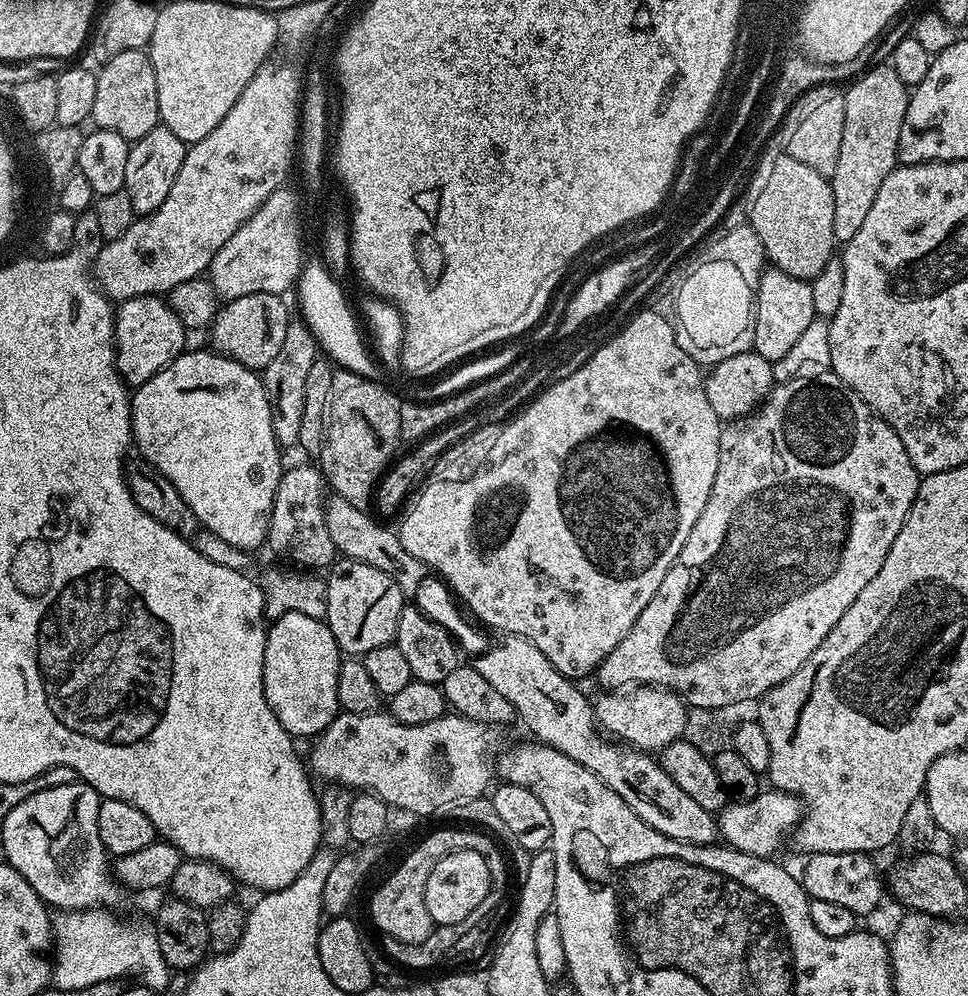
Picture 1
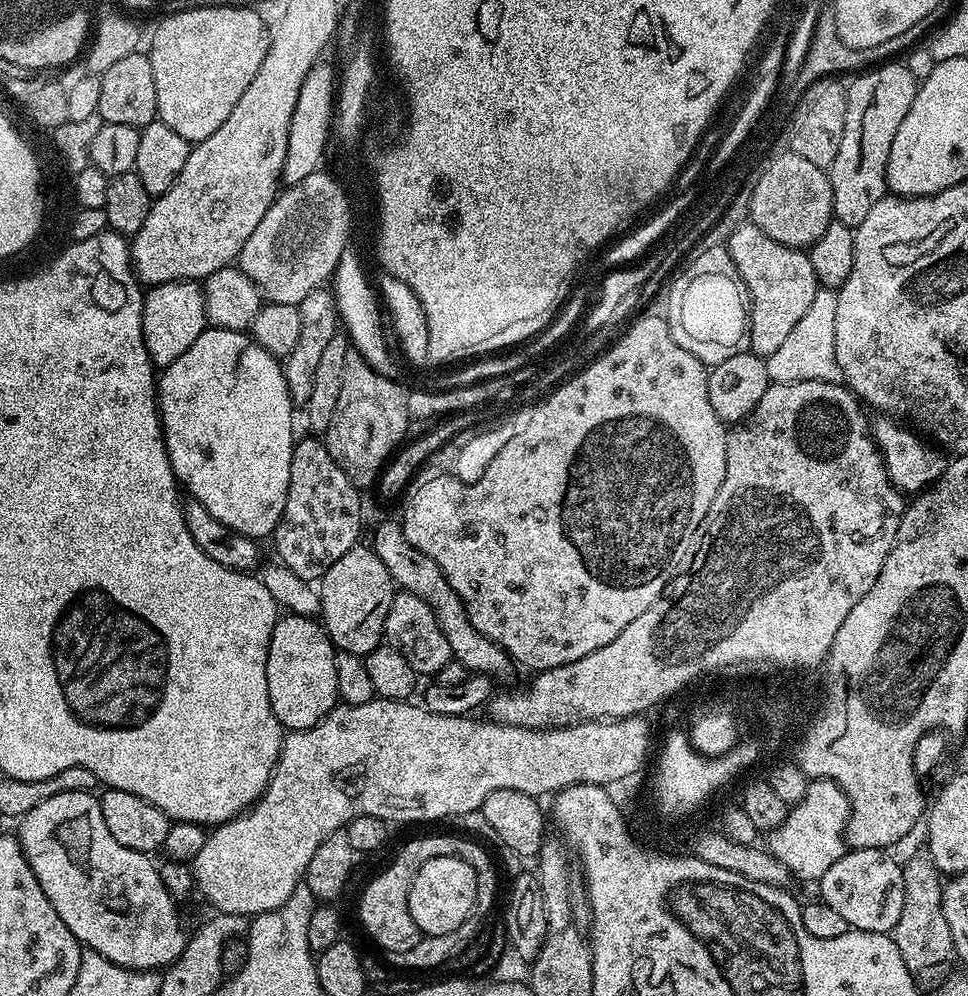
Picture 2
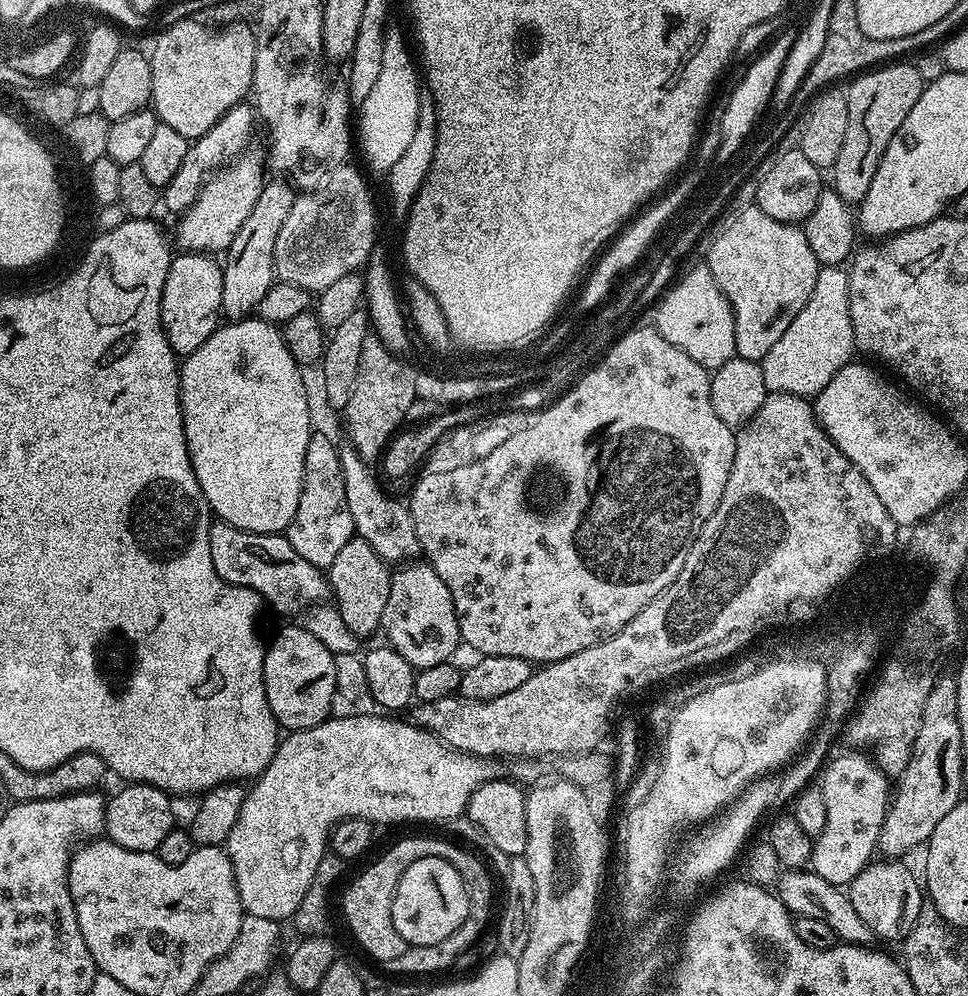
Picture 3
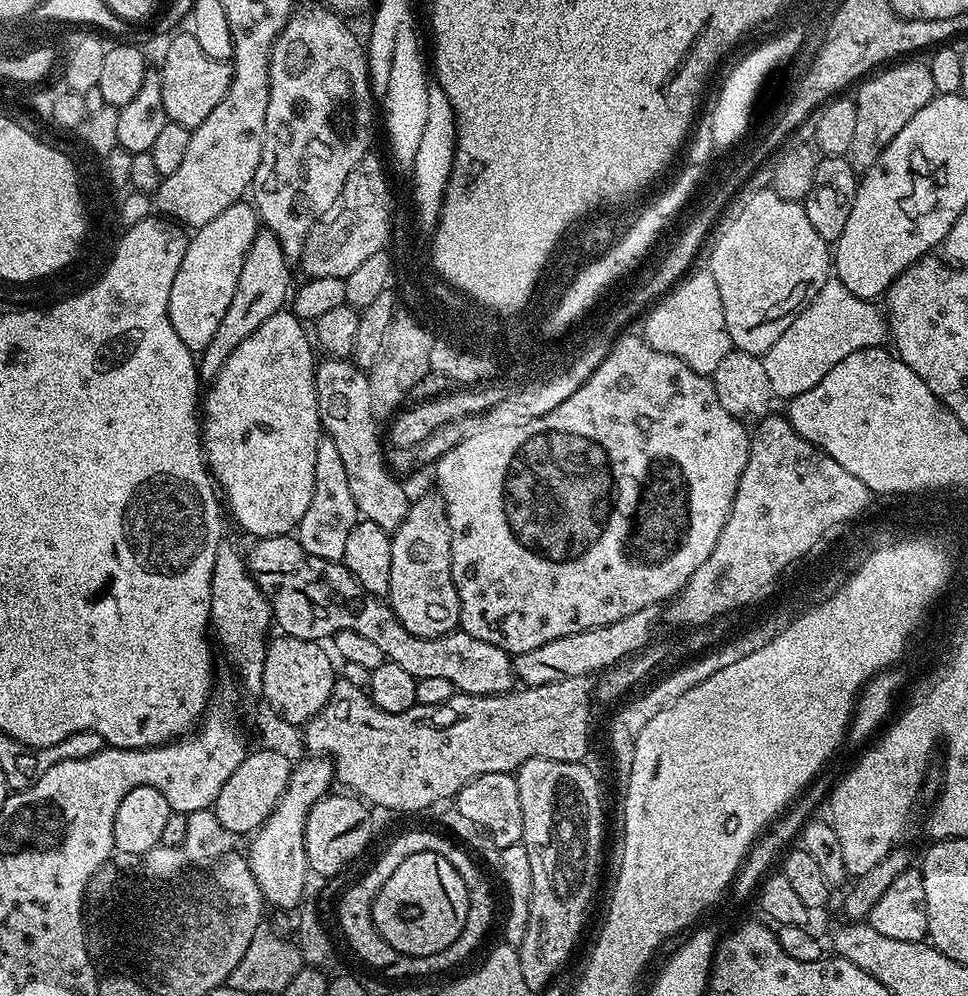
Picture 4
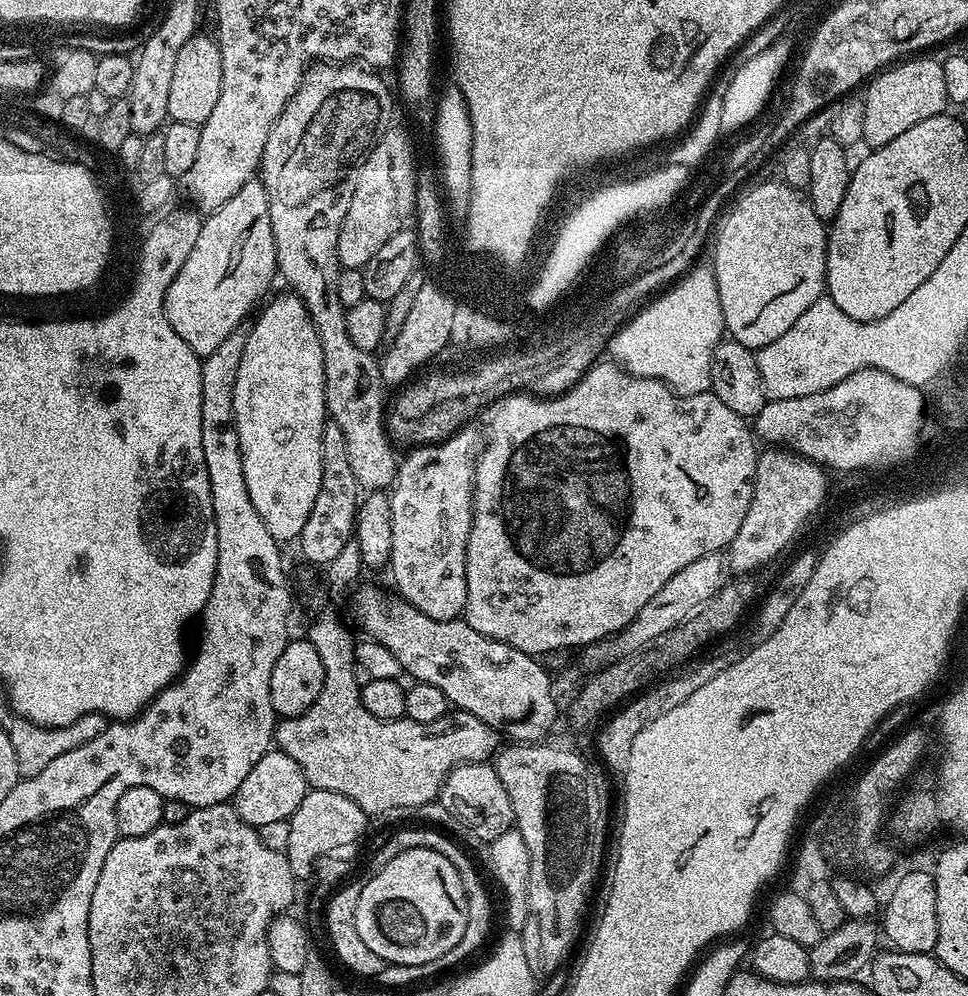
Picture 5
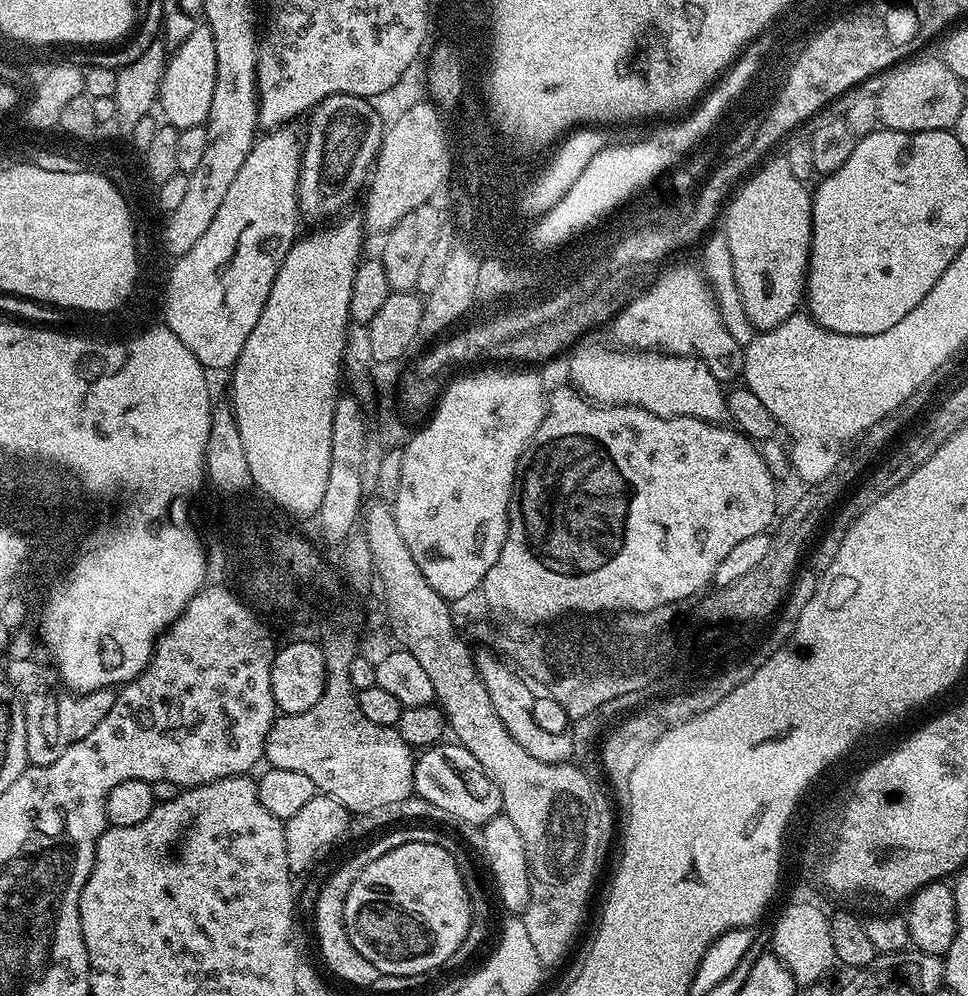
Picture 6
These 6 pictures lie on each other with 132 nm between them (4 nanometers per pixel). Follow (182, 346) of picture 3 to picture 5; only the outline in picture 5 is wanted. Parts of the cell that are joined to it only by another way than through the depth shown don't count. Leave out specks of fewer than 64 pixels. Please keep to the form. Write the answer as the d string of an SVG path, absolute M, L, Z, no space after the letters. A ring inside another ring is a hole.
M254 178L246 182L246 186L242 186L234 198L230 198L230 202L207 213L203 221L204 225L190 249L190 255L186 257L186 262L182 262L182 270L178 270L174 282L170 282L170 290L166 290L164 303L166 318L170 318L174 334L178 334L178 338L182 338L182 342L186 342L186 346L190 346L190 350L194 350L194 354L201 358L214 354L214 350L218 350L218 346L222 346L222 342L226 342L226 338L230 338L230 334L234 334L234 330L245 323L244 316L253 315L257 305L269 295L268 287L272 279L275 281L278 276L274 226L270 224L270 202L266 198L262 179Z

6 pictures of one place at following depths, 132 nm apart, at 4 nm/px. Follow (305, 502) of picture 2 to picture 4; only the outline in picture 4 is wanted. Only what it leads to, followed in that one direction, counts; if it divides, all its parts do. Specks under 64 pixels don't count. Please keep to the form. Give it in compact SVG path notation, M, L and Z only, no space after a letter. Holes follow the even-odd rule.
M322 438L318 442L318 454L314 454L314 495L310 498L310 506L306 506L306 514L302 514L302 522L298 529L302 550L306 550L306 554L314 554L314 558L343 561L346 554L346 541L357 519L354 494L350 494L350 481L346 479L346 466L338 454L338 446L334 446L332 440Z

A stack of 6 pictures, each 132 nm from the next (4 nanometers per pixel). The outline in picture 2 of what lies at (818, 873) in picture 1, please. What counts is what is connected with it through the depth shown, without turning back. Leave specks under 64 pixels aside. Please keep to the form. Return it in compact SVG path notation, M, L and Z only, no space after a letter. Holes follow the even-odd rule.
M853 848L846 850L826 874L818 882L819 899L824 901L826 906L839 914L841 918L846 918L849 929L858 932L882 932L891 933L895 924L902 915L903 904L903 870L901 861L896 861L894 857L883 848Z

